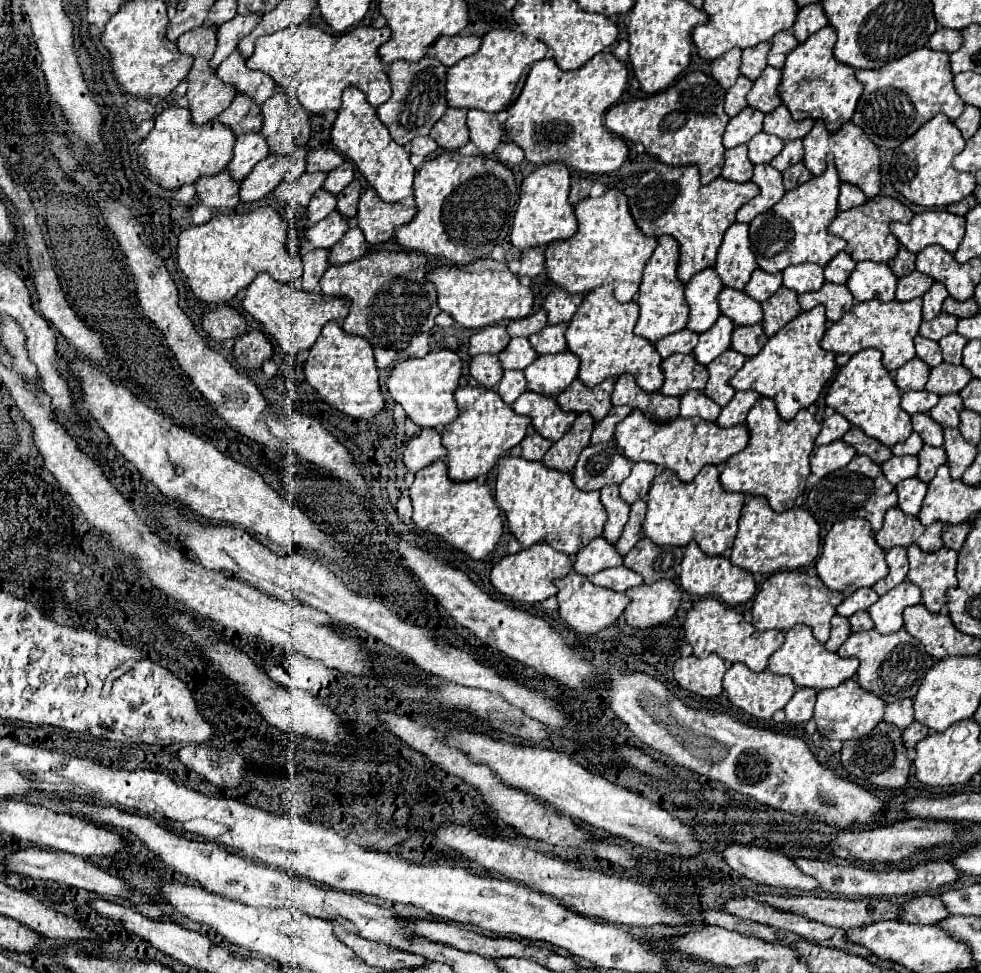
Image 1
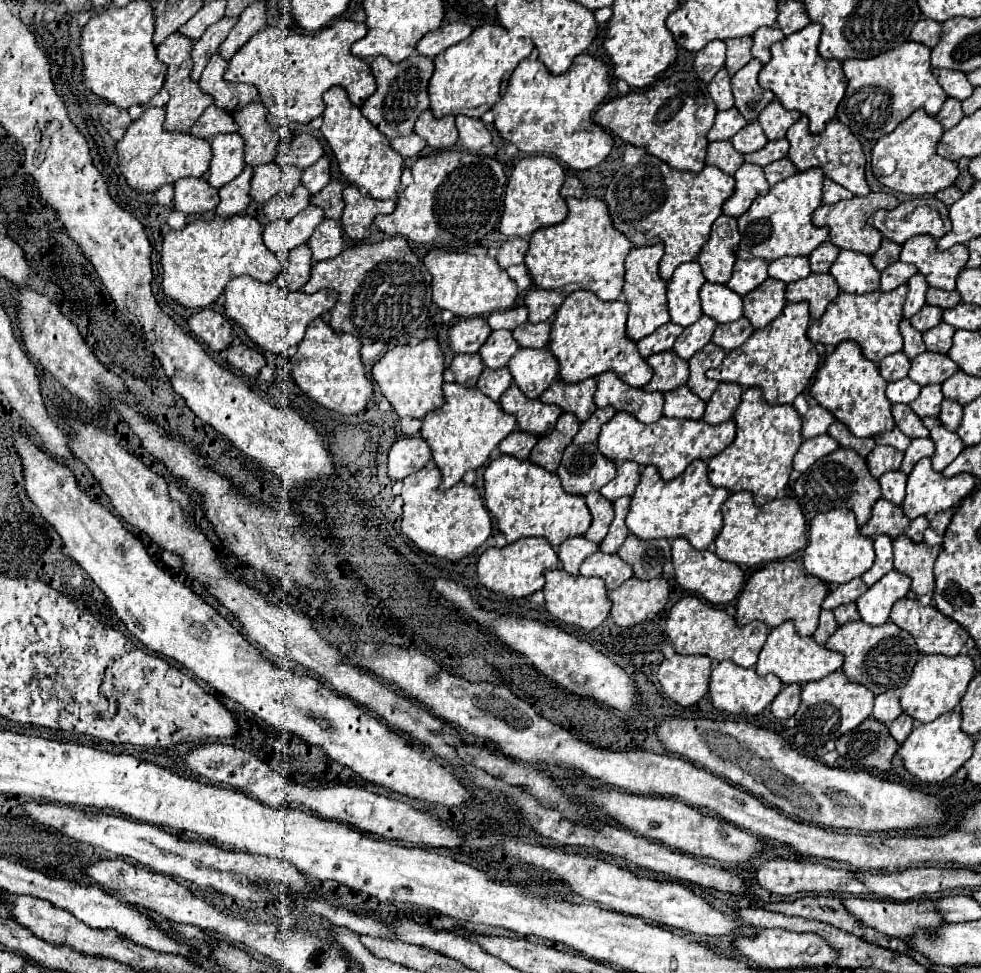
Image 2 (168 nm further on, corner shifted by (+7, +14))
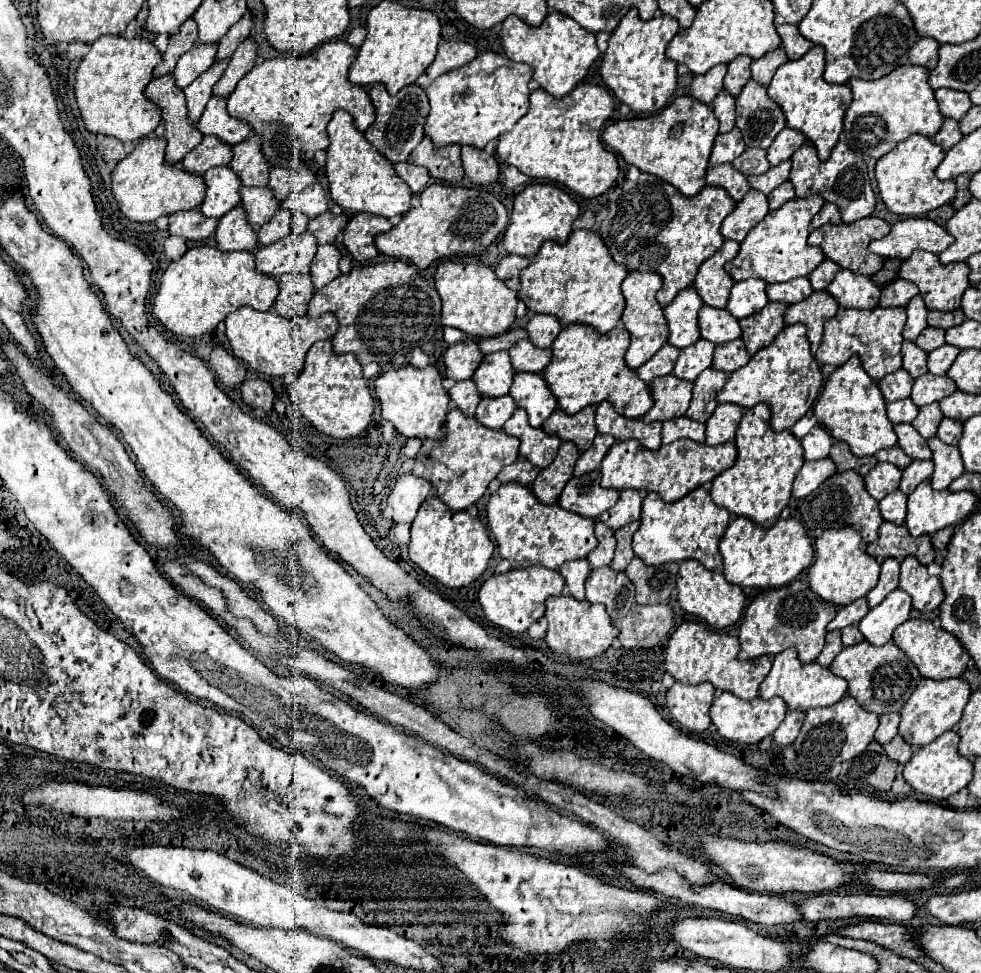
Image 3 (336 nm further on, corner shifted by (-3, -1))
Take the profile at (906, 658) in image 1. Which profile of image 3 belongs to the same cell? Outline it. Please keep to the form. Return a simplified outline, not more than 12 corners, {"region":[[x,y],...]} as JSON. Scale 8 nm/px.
{"region":[[894,642],[846,646],[830,670],[868,712],[900,712],[922,678]]}

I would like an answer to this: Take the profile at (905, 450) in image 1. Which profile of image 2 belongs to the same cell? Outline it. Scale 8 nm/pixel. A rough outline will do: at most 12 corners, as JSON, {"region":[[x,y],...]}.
{"region":[[898,427],[874,435],[878,445],[892,445],[898,451],[906,451],[910,437]]}

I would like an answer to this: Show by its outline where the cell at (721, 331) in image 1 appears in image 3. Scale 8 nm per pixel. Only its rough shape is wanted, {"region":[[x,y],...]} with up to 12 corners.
{"region":[[698,340],[682,348],[672,374],[694,378],[712,366],[710,340]]}

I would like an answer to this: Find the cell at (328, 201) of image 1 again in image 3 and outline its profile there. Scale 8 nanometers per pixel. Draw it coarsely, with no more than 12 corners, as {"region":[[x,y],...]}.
{"region":[[280,208],[260,226],[258,242],[268,246],[290,234],[292,212]]}

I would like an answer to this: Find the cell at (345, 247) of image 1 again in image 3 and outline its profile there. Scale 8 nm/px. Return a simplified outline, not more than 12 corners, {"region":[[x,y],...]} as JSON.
{"region":[[334,244],[318,246],[310,266],[316,290],[336,276],[342,254]]}

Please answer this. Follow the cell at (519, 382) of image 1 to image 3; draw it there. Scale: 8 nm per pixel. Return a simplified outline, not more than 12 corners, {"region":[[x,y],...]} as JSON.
{"region":[[508,394],[482,398],[476,420],[500,430],[516,402]]}

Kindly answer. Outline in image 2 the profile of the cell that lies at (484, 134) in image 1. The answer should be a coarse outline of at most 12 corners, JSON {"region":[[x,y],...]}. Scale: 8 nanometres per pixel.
{"region":[[456,117],[460,147],[478,153],[492,143],[482,121]]}

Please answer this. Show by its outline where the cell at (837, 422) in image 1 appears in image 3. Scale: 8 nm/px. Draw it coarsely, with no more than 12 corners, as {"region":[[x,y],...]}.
{"region":[[814,426],[804,438],[804,460],[826,458],[834,440],[824,426]]}

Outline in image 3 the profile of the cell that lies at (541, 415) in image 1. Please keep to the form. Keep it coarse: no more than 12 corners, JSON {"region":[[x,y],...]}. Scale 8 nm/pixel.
{"region":[[524,408],[504,432],[520,440],[520,454],[540,468],[556,458],[560,438],[532,428]]}

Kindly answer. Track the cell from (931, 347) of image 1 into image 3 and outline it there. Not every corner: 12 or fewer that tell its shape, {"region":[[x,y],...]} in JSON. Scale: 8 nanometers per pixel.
{"region":[[914,342],[902,344],[902,368],[914,378],[928,372],[928,354]]}

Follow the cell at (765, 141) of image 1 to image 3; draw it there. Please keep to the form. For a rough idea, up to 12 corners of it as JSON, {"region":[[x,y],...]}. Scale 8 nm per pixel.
{"region":[[746,148],[732,166],[746,176],[764,174],[768,164],[766,150]]}

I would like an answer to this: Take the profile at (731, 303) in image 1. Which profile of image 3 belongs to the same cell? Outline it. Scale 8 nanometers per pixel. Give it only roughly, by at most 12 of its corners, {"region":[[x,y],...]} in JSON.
{"region":[[702,306],[700,336],[714,344],[736,340],[740,322],[726,308]]}

